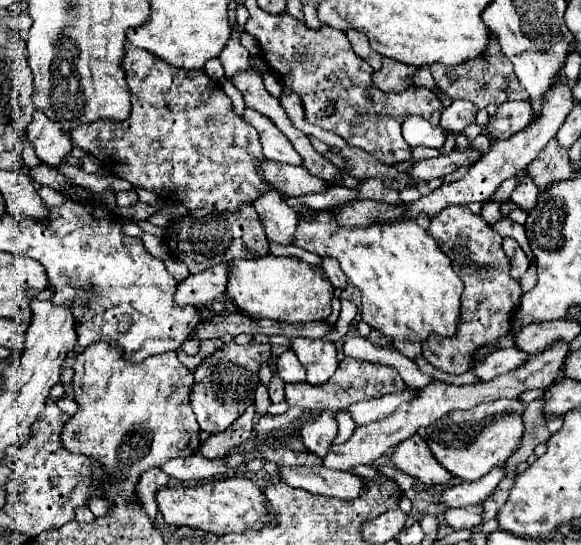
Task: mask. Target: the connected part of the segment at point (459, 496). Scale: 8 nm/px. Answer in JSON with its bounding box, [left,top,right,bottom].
[440,465,506,507]

